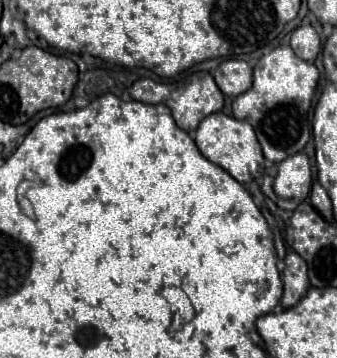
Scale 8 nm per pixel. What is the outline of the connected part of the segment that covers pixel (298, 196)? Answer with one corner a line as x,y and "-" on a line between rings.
305,154
289,156
277,166
273,190
279,198
292,200
292,204
297,206
309,195
311,186
313,186
313,172
309,166
309,158

